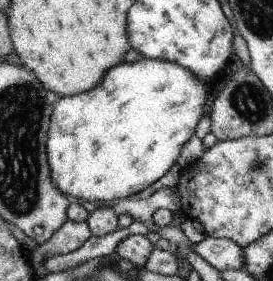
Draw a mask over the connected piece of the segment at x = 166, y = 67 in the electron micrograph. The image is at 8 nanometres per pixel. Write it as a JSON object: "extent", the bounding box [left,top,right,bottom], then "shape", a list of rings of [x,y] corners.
{"extent":[47,60,208,203],"shape":[[[140,60],[135,64],[121,63],[107,73],[103,82],[84,94],[62,98],[53,116],[47,147],[52,175],[59,190],[80,203],[111,203],[112,200],[133,198],[152,187],[176,162],[180,148],[192,136],[196,122],[202,118],[202,106],[208,90],[191,69],[171,61]]]}

